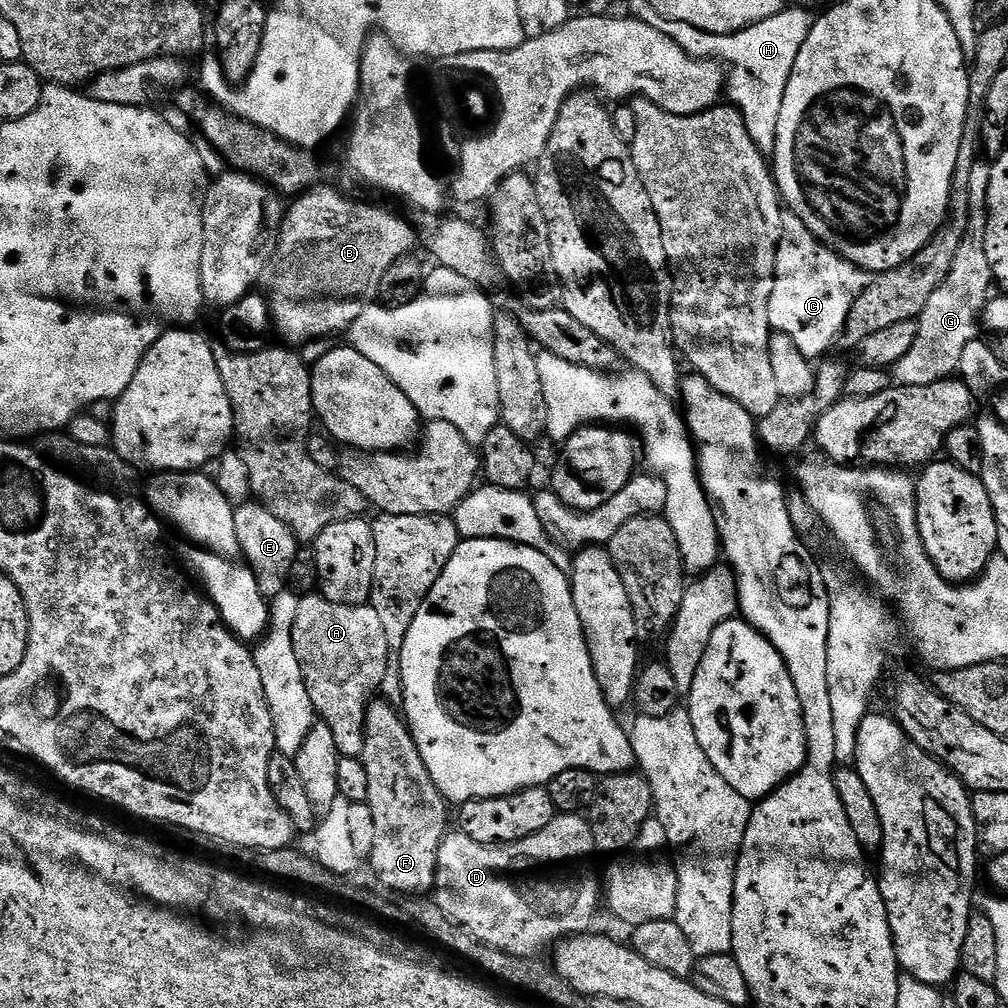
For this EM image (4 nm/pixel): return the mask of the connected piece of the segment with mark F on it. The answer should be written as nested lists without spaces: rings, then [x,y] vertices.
[[[383,698],[368,703],[362,754],[358,757],[370,785],[368,806],[374,818],[372,872],[396,892],[428,894],[436,887],[438,850],[450,824],[450,812],[430,778],[401,713]]]

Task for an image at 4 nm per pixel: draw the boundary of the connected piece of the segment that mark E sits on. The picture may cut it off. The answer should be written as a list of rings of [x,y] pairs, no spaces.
[[[249,502],[239,505],[234,511],[234,534],[238,534],[240,556],[243,563],[252,569],[261,595],[271,598],[285,591],[289,587],[288,575],[292,572],[298,547],[290,526],[286,526],[286,522],[278,522],[278,518],[274,518],[274,514],[259,502]]]

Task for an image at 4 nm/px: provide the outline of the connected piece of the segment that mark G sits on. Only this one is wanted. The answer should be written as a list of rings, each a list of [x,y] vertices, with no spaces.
[[[978,162],[970,170],[970,226],[962,246],[958,246],[958,255],[954,257],[954,266],[946,274],[946,282],[934,290],[930,302],[915,321],[916,337],[910,350],[898,361],[894,369],[897,385],[930,386],[930,382],[955,377],[960,370],[962,354],[972,340],[977,339],[982,328],[984,305],[990,299],[988,287],[993,287],[990,258],[986,258],[986,226],[988,225],[988,187],[992,164]]]

